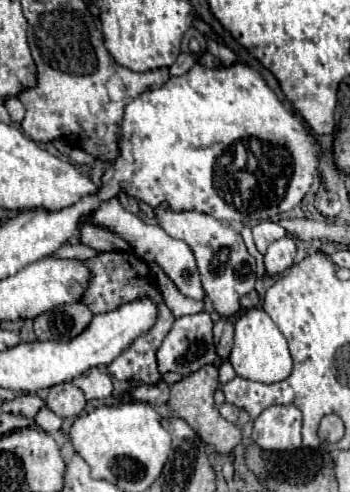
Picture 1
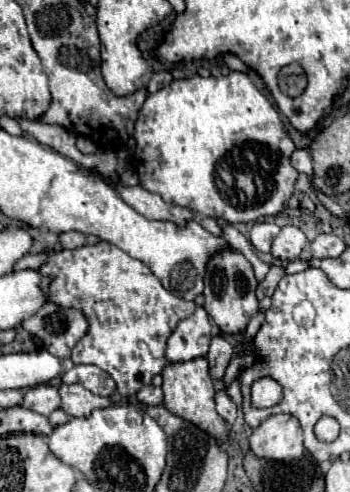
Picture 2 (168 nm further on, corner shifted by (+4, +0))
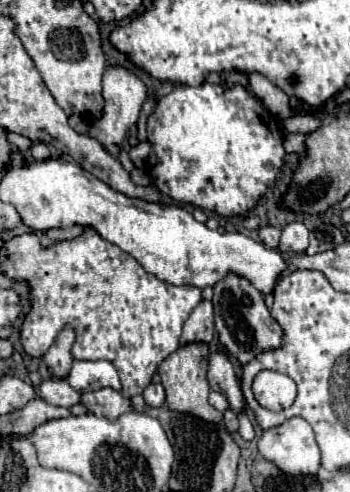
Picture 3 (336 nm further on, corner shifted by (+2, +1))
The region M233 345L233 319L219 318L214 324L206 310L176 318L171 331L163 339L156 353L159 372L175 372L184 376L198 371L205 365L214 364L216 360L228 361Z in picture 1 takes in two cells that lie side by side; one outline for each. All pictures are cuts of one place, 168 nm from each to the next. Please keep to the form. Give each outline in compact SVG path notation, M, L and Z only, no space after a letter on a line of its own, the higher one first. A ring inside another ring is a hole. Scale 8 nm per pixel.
M206 310L176 318L171 331L163 339L156 353L159 372L161 374L175 372L184 376L198 371L205 365L214 364L218 356L214 344L213 326L211 316Z
M219 318L214 324L212 331L214 333L214 344L218 360L222 362L228 361L234 345L233 319Z

